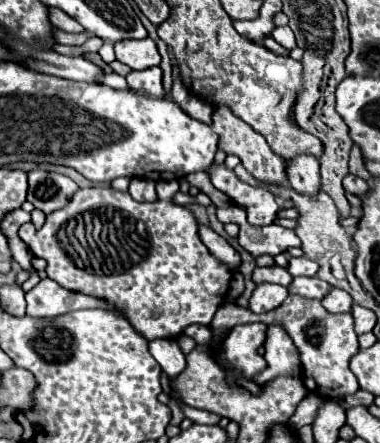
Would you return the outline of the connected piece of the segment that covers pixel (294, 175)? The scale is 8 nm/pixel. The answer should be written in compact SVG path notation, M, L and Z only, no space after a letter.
M297 155L285 165L289 185L299 193L317 193L319 185L319 161L313 155Z

